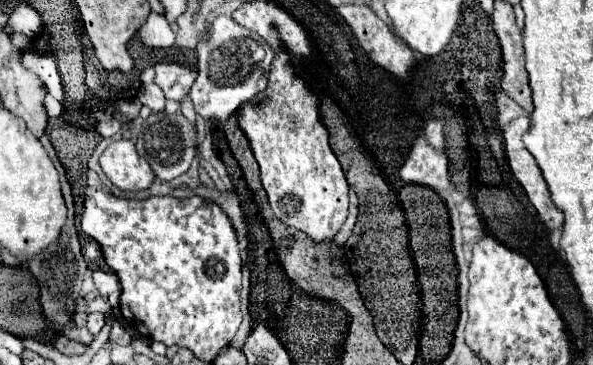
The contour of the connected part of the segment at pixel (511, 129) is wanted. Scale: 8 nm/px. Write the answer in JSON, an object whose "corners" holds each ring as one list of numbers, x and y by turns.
{"corners":[[519,116,507,124,503,130,503,140,505,140,505,154,509,160,509,168,513,176,519,180,519,184,525,188,529,202,535,206,539,212,541,220,549,230,561,228,563,226,563,212,553,204,551,192,545,184,545,178,541,170,537,168,537,162,533,160,531,152,523,146,521,136,529,130,529,118]]}

